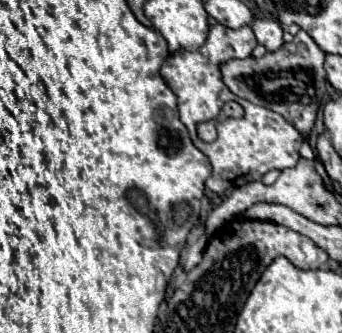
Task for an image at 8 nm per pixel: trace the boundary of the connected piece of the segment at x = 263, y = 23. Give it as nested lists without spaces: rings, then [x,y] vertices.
[[[256,18],[252,22],[252,30],[256,34],[258,44],[266,46],[266,50],[270,50],[270,52],[278,50],[284,44],[284,40],[282,40],[284,30],[282,30],[280,22],[276,22],[274,18]]]

